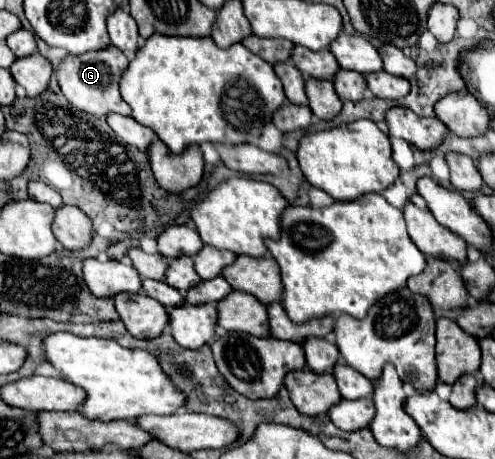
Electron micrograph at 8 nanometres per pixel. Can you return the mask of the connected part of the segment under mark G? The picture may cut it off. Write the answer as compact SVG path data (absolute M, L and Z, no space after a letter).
M108 45L106 49L100 51L86 51L80 55L66 55L62 59L62 63L56 69L56 77L58 77L58 85L64 93L64 97L76 105L78 109L84 109L88 113L96 113L100 117L104 117L104 113L116 111L116 113L124 113L130 115L128 105L122 101L120 91L118 91L118 81L120 81L120 73L128 67L128 57L114 45Z

